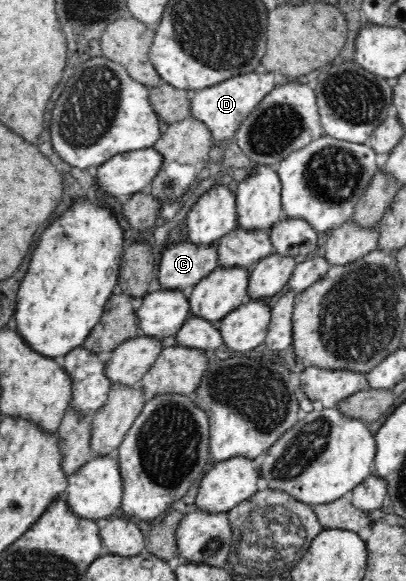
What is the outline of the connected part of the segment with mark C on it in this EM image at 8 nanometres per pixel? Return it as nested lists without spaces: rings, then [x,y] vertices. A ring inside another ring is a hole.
[[[182,236],[162,252],[156,275],[160,287],[188,293],[219,266],[217,250],[217,245],[198,246]]]

